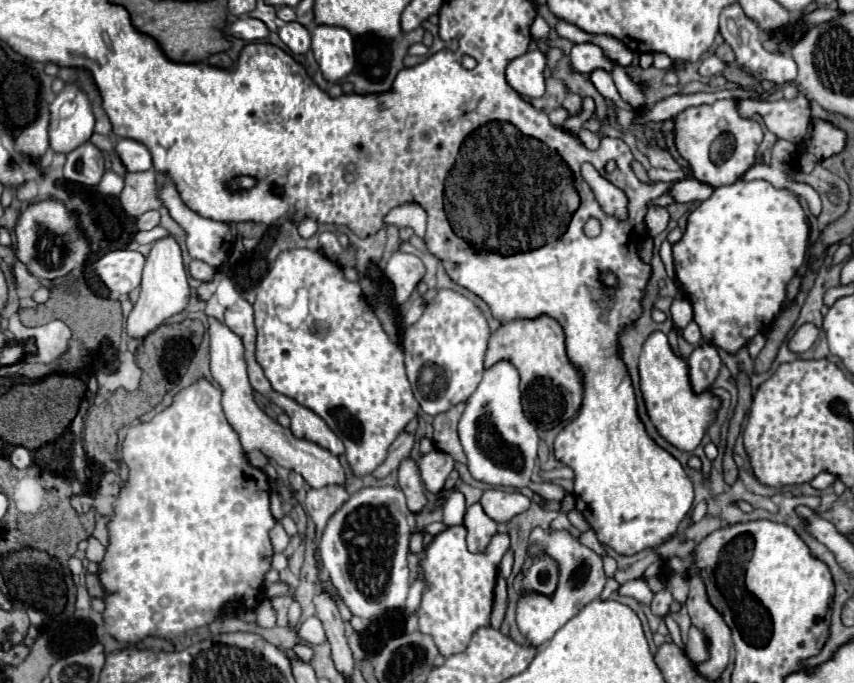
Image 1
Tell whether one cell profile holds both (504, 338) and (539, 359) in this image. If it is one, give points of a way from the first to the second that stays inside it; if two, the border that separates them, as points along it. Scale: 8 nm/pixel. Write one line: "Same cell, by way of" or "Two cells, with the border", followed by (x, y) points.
Same cell, by way of (524, 338)

